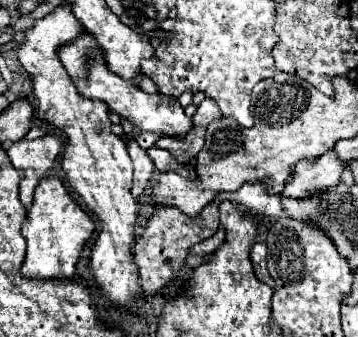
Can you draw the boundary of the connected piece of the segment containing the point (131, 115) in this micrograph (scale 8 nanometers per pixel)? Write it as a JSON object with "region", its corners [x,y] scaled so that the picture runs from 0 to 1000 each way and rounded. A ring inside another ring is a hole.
{"region":[[[232,101],[215,119],[182,131],[165,148],[165,172],[170,172],[187,220],[198,226],[198,237],[209,243],[209,255],[221,261],[221,273],[237,291],[293,297],[299,315],[316,332],[327,332],[338,350],[360,356],[372,374],[383,374],[394,386],[439,392],[450,404],[483,404],[483,409],[517,409],[517,398],[534,386],[539,356],[511,332],[511,315],[500,309],[494,291],[472,291],[461,279],[411,279],[394,261],[383,261],[366,243],[327,226],[321,214],[310,214],[299,202],[293,178],[288,178],[288,166],[282,166],[282,148],[277,148],[271,125],[249,101]],[[243,166],[254,172],[249,190],[237,190]]]}

